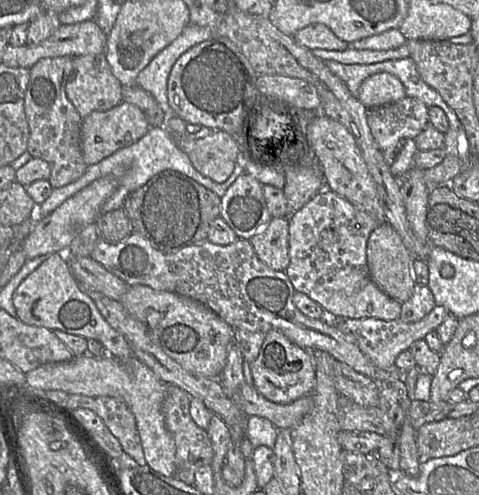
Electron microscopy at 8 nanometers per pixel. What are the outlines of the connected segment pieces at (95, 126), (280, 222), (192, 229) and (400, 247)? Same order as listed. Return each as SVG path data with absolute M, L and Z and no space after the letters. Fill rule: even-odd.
M126 101L120 102L109 110L90 113L83 118L80 132L81 150L85 163L88 166L96 164L117 150L132 145L141 139L150 127L143 111Z
M272 217L271 221L250 238L258 258L269 268L285 271L289 265L288 217Z
M164 170L130 193L122 209L131 221L133 232L146 237L159 251L173 254L207 240L211 222L220 217L221 197L181 172Z
M382 223L371 232L367 241L366 256L369 275L377 287L394 300L400 303L406 302L416 285L413 276L414 256L389 223Z

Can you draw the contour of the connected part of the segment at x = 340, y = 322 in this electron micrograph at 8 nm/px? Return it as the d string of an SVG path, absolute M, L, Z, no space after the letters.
M436 305L429 314L415 323L406 323L400 319L383 321L376 318L361 318L338 319L334 324L346 337L355 340L360 350L373 364L387 369L395 366L395 360L402 351L408 350L417 340L424 339L429 332L436 331L448 314L444 306Z

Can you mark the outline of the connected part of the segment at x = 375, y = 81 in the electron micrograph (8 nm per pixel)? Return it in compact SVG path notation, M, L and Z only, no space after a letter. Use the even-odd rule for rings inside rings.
M381 72L362 83L358 99L369 109L397 102L404 97L406 93L401 81L390 73Z

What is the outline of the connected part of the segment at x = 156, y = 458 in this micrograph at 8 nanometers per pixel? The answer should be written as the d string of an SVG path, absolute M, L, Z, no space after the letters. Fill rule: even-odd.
M84 354L66 362L46 363L26 373L26 387L43 391L61 390L69 395L121 399L135 417L146 465L164 476L174 476L176 447L166 429L162 412L166 384L135 356L117 359L110 355L94 357Z

